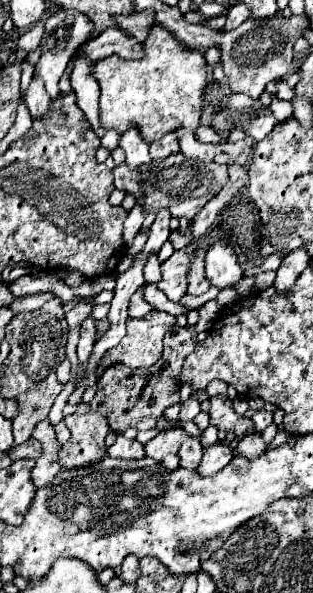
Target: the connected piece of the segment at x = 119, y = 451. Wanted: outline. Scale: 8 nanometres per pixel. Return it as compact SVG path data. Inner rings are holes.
M122 435L114 441L112 447L108 447L108 457L120 457L120 459L142 459L144 447L136 439L124 439Z

